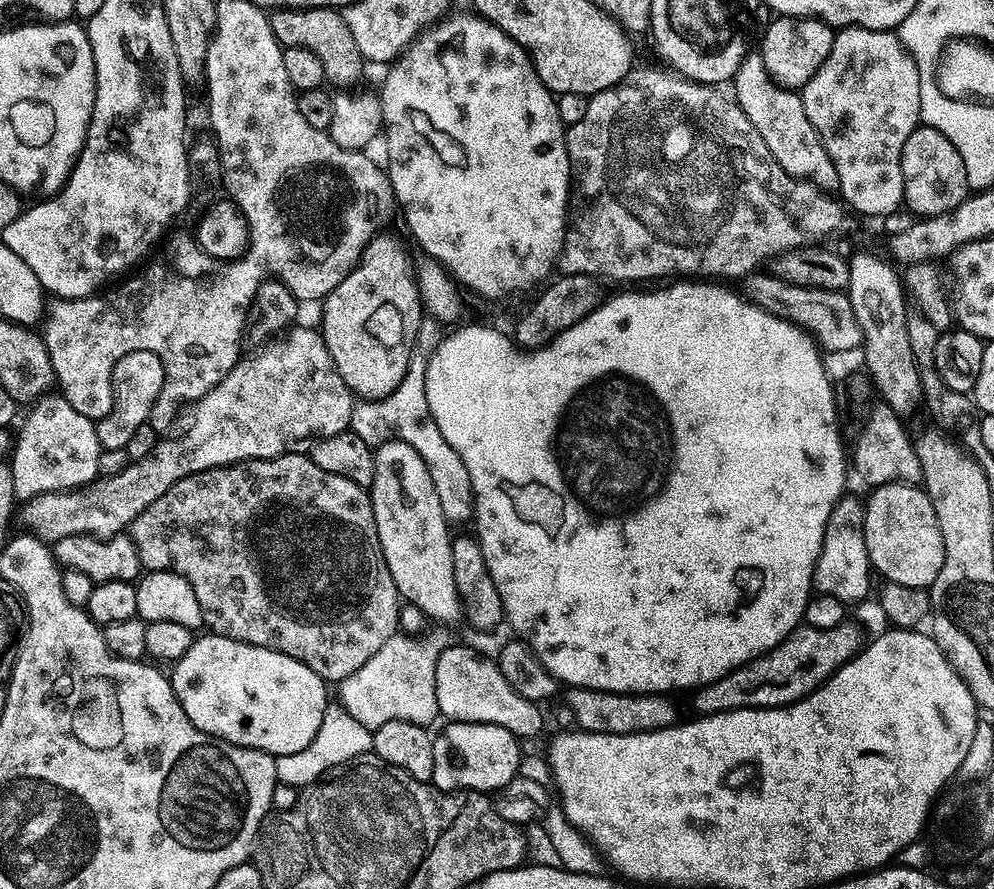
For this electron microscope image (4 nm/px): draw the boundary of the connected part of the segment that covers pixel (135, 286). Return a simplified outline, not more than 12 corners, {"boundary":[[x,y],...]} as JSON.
{"boundary":[[188,231],[113,296],[52,298],[59,395],[93,422],[158,354],[164,434],[241,359],[258,277]]}

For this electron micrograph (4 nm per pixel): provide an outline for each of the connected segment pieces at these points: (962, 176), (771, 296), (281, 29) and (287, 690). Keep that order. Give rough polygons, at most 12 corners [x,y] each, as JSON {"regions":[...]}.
{"regions":[[[918,126],[902,146],[904,204],[917,217],[968,199],[962,154]],[[767,270],[745,300],[797,324],[825,353],[861,347],[847,291],[794,286]],[[334,8],[270,16],[284,48],[312,50],[325,81],[344,90],[366,61]],[[197,635],[170,672],[208,736],[306,750],[326,681],[281,652]]]}

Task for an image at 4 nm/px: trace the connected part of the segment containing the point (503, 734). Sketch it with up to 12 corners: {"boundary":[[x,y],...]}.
{"boundary":[[445,723],[431,783],[495,793],[518,776],[521,741],[494,724]]}

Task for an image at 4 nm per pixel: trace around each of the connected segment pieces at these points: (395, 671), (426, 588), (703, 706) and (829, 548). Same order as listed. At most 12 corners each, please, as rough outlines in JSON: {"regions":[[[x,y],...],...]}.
{"regions":[[[392,636],[339,681],[339,703],[374,730],[432,726],[446,640]],[[414,446],[375,449],[374,522],[394,586],[459,617],[453,537]],[[851,622],[795,628],[699,689],[697,713],[783,708],[865,644]],[[863,499],[832,508],[815,591],[852,606],[872,580]]]}

